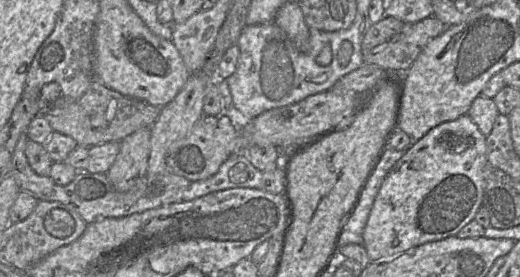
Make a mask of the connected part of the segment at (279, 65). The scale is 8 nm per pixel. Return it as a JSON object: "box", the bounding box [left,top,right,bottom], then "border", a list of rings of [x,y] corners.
{"box":[227,22,365,119],"border":[[[273,22],[258,25],[246,25],[243,28],[237,42],[240,48],[237,68],[235,72],[227,78],[227,81],[233,98],[233,104],[245,118],[252,119],[265,111],[297,103],[308,96],[331,90],[340,78],[365,64],[362,53],[363,41],[361,41],[360,49],[353,48],[350,61],[346,66],[342,66],[339,62],[338,54],[340,49],[338,49],[337,52],[332,50],[332,61],[330,64],[321,66],[317,61],[320,46],[327,40],[330,40],[330,36],[327,36],[327,32],[320,31],[316,28],[309,28],[309,31],[310,52],[304,54],[297,49],[286,33]]]}

